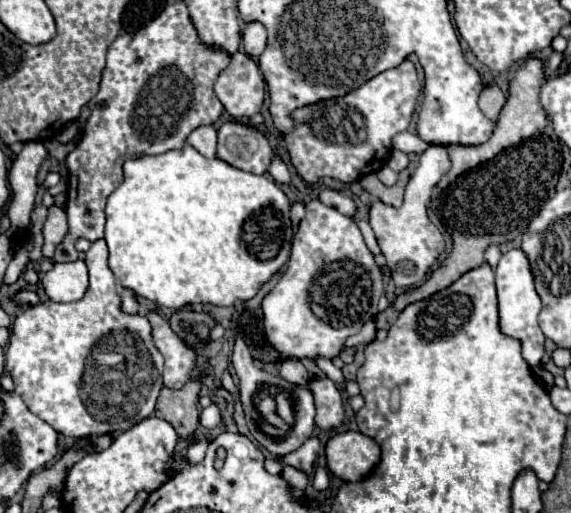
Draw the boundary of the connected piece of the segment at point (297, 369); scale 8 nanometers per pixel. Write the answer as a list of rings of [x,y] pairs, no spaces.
[[[287,362],[287,364],[283,364],[279,374],[285,380],[289,380],[291,384],[297,384],[297,386],[307,386],[309,384],[309,372],[305,370],[305,366],[301,362]]]

